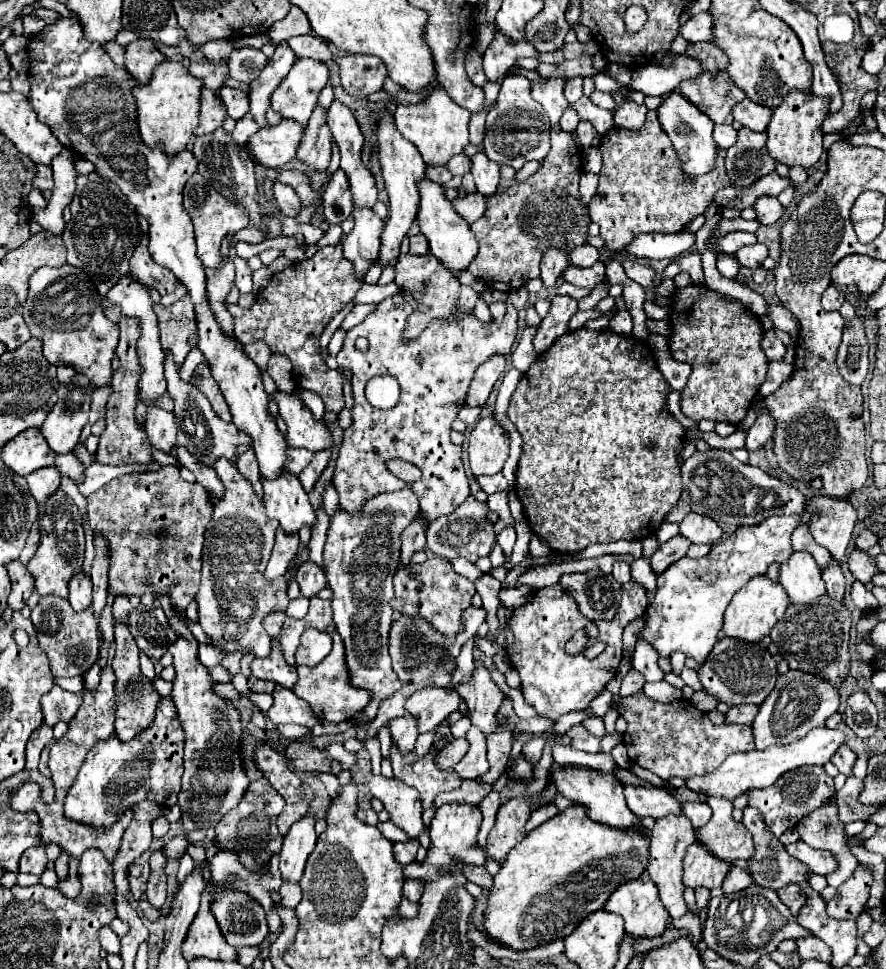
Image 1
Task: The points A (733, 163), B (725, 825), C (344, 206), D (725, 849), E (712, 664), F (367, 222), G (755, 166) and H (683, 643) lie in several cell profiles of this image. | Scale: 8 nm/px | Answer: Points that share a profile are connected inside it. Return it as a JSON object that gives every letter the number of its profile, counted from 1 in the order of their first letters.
{"A":1,"B":2,"C":3,"D":2,"E":4,"F":5,"G":1,"H":6}

